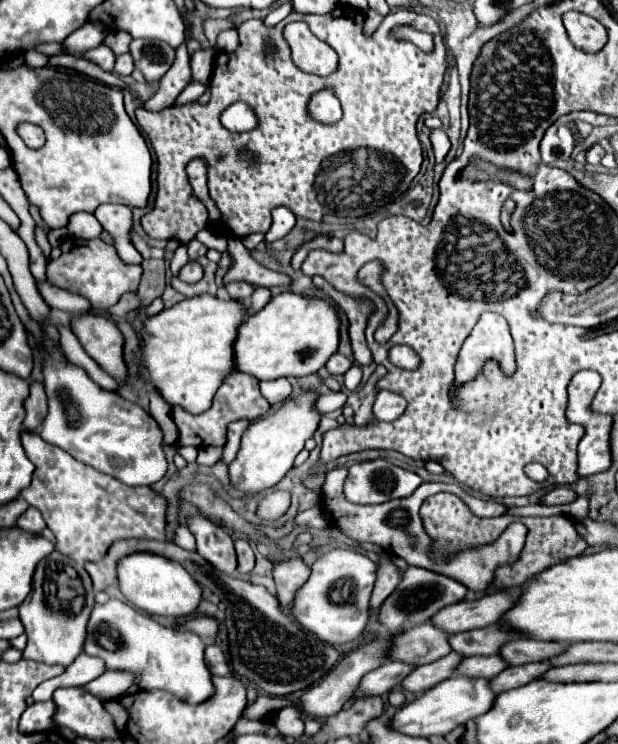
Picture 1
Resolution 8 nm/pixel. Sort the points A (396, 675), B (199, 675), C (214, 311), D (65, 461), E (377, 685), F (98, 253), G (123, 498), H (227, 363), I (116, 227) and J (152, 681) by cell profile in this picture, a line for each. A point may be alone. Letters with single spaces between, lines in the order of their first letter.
A E
B J
C H
D G
F
I

